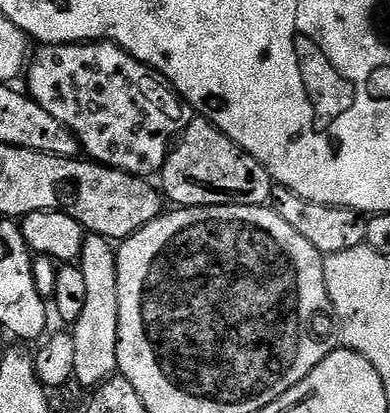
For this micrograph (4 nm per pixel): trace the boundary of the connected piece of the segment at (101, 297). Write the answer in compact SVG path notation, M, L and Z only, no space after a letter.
M87 234L83 240L83 250L79 253L77 265L81 272L85 272L85 309L81 312L81 320L73 324L73 348L77 352L74 358L74 381L83 386L94 388L100 386L108 378L116 377L119 368L117 344L119 343L119 293L117 292L117 264L115 263L116 247L100 234Z

